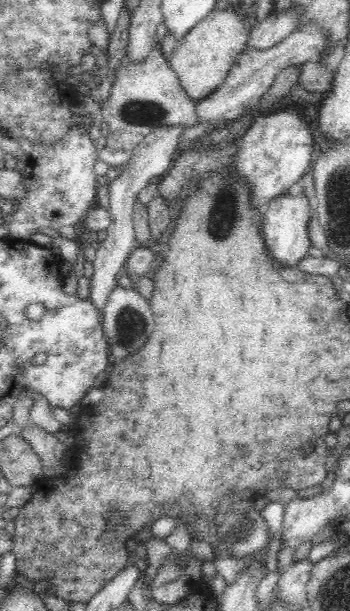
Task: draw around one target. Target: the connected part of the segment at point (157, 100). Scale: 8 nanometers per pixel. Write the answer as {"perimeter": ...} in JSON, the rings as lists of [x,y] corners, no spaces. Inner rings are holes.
{"perimeter":[[[158,45],[142,64],[133,64],[125,57],[118,70],[110,96],[101,106],[103,120],[109,125],[109,133],[105,138],[104,146],[97,151],[98,160],[110,166],[127,164],[133,150],[144,137],[156,129],[160,127],[192,128],[200,124],[195,101],[183,89],[178,75],[165,60]]]}

